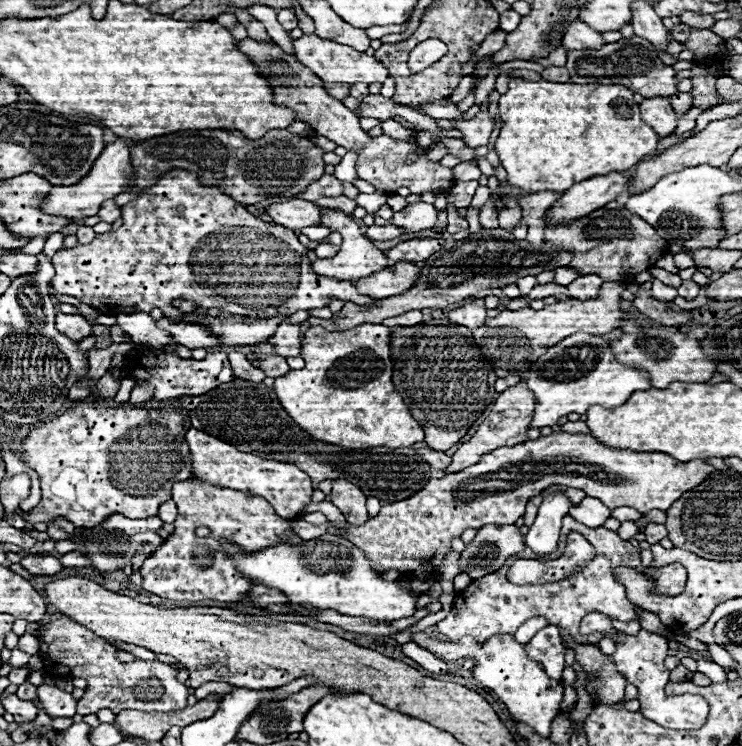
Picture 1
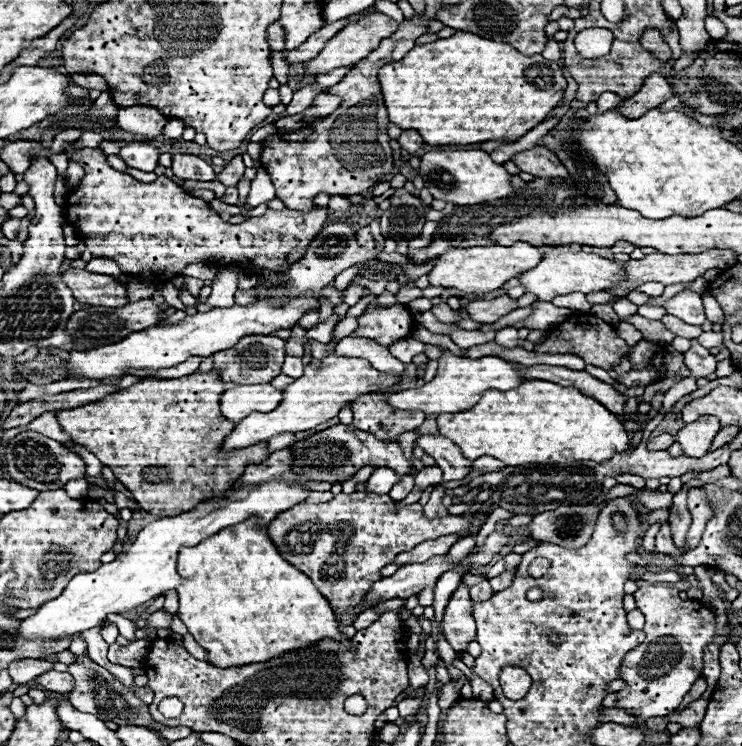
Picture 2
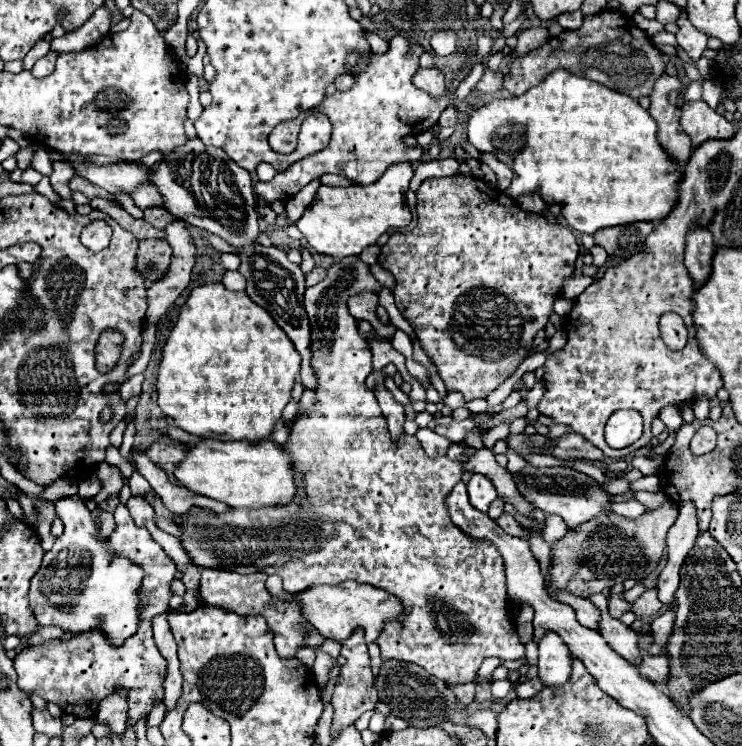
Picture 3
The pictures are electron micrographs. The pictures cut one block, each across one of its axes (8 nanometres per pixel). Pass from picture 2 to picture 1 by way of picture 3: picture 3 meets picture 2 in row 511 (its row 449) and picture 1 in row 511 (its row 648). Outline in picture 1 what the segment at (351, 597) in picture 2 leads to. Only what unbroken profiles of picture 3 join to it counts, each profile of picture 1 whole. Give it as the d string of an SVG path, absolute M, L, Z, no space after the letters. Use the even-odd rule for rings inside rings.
M552 432L550 436L540 436L524 444L498 448L482 456L482 460L474 466L468 466L456 474L446 474L438 480L430 480L424 486L424 490L416 492L412 498L394 504L384 504L380 514L370 518L362 526L348 524L348 530L342 532L330 522L328 534L340 534L354 546L364 550L380 572L386 572L388 568L398 568L410 578L422 578L424 574L432 576L438 572L442 558L446 556L446 552L450 552L450 540L454 536L460 536L466 528L482 528L486 524L514 524L520 516L524 516L526 502L552 484L564 484L570 488L584 490L588 496L602 500L612 510L620 506L630 506L646 514L650 510L666 512L672 506L672 502L676 502L682 496L682 492L688 492L694 486L698 486L698 482L702 482L710 472L714 472L714 466L710 466L708 460L676 462L676 458L668 454L636 454L634 450L612 450L610 446L596 442L596 438L592 438L590 434Z

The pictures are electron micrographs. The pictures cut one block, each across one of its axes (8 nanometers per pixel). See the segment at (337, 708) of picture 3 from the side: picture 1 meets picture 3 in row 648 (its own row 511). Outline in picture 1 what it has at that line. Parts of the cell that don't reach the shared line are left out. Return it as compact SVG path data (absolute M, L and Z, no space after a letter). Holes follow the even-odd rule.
M334 480L334 488L330 494L330 502L340 508L340 512L346 516L346 522L354 526L362 526L368 520L366 510L366 496L362 490L346 480Z

